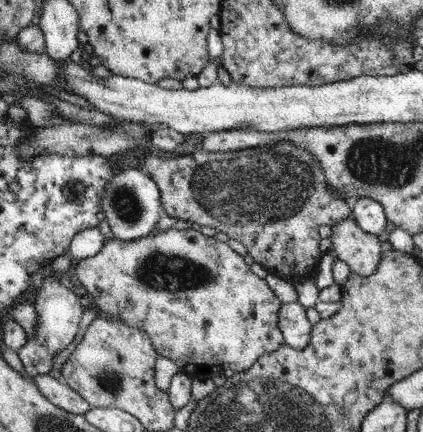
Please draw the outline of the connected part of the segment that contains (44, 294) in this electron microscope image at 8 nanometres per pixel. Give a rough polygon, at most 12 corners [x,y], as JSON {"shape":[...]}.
{"shape":[[49,275],[34,303],[37,332],[18,352],[33,378],[74,338],[78,296]]}

